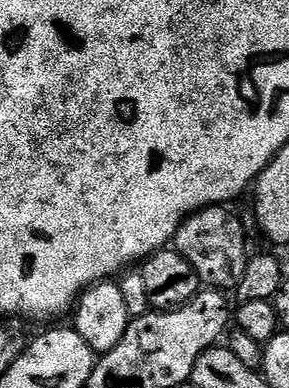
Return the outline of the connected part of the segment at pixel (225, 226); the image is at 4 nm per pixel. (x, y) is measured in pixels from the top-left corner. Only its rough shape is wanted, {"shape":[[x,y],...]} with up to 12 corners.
{"shape":[[229,206],[197,211],[172,247],[199,284],[237,292],[246,227]]}

